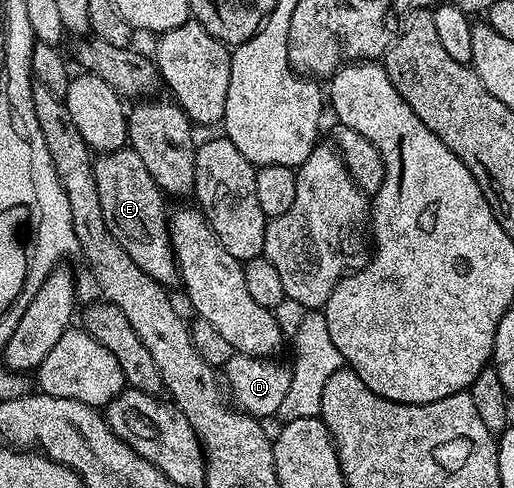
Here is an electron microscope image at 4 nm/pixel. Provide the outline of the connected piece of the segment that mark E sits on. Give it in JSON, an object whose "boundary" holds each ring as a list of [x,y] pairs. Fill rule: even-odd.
{"boundary":[[[124,148],[98,155],[94,159],[94,163],[97,198],[101,200],[101,216],[105,216],[105,224],[109,228],[109,232],[113,232],[117,244],[121,244],[121,248],[125,248],[129,260],[133,260],[133,264],[137,264],[137,268],[141,268],[141,272],[145,272],[145,276],[149,276],[164,288],[171,288],[174,282],[176,285],[177,263],[175,250],[171,247],[169,210],[168,207],[163,207],[165,195],[153,180],[153,176],[149,176],[149,171],[146,170],[141,156],[137,156],[137,152],[133,152],[129,148]]]}

